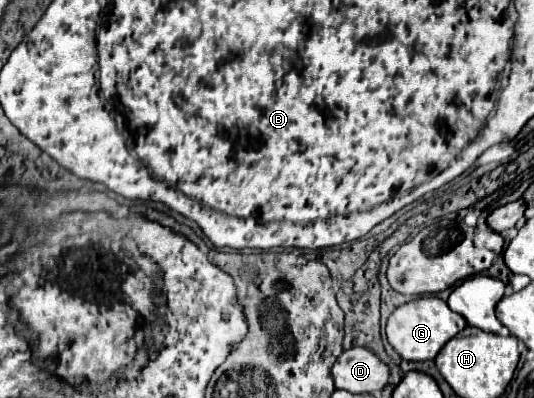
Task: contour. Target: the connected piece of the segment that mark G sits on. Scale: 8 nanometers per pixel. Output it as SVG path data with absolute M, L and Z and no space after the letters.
M421 296L411 302L399 306L387 320L387 340L401 354L403 360L433 360L439 350L449 342L455 334L459 334L467 326L467 320L453 312L445 300L437 296Z

